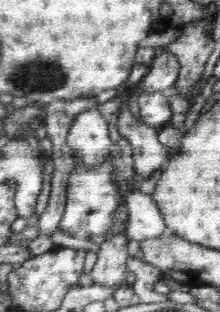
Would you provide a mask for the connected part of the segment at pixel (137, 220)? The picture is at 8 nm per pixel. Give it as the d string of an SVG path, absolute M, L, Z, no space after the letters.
M134 189L126 194L126 208L131 218L131 240L142 242L149 238L158 238L167 233L164 217L151 195Z

